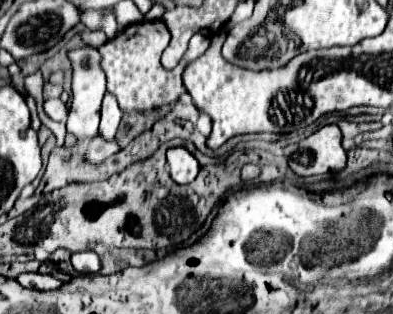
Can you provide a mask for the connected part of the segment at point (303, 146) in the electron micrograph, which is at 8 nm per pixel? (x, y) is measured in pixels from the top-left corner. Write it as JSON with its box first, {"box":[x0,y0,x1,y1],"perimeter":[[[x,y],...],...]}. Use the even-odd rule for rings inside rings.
{"box":[283,125,347,175],"perimeter":[[[325,125],[309,137],[283,149],[289,167],[297,175],[337,173],[345,167],[347,155],[341,147],[341,131],[337,125]]]}

